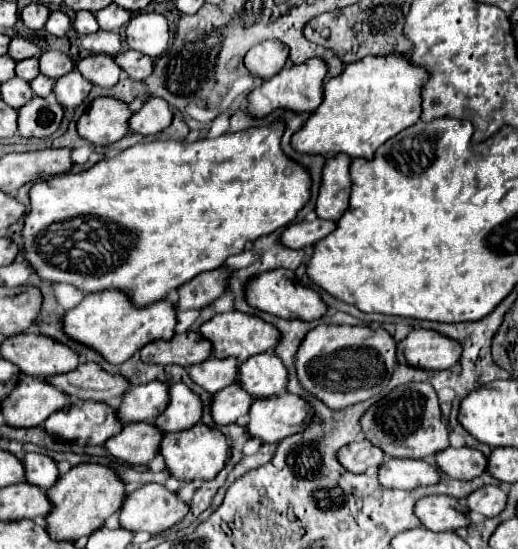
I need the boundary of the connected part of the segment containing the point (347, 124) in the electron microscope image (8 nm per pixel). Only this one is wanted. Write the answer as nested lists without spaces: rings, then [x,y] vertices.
[[[368,55],[346,65],[338,77],[324,85],[322,105],[294,133],[292,149],[302,155],[330,157],[344,153],[352,159],[372,159],[380,145],[420,119],[422,83],[426,83],[426,71],[410,67],[404,55]]]

